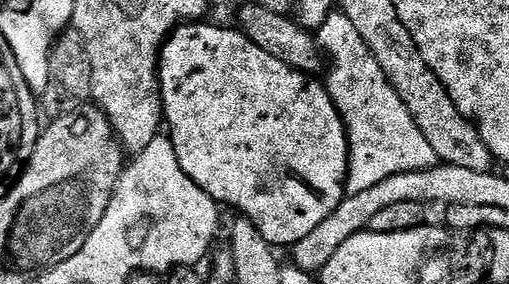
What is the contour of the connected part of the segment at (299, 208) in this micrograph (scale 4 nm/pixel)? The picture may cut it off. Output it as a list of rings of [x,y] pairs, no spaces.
[[[190,22],[182,24],[170,34],[169,39],[161,48],[161,63],[159,65],[159,75],[161,77],[161,106],[163,109],[163,120],[167,125],[167,135],[175,146],[175,158],[179,158],[179,166],[183,166],[183,174],[195,182],[212,200],[218,205],[230,204],[233,208],[238,208],[240,215],[246,220],[250,220],[267,238],[267,242],[274,246],[286,244],[292,246],[298,244],[327,214],[331,214],[341,205],[345,199],[345,179],[349,173],[349,136],[345,132],[345,123],[335,106],[335,102],[329,97],[329,91],[325,88],[320,79],[312,75],[295,70],[287,66],[287,62],[279,62],[279,58],[271,58],[267,50],[255,46],[245,36],[244,32],[233,28],[220,28],[217,24],[210,22]]]

